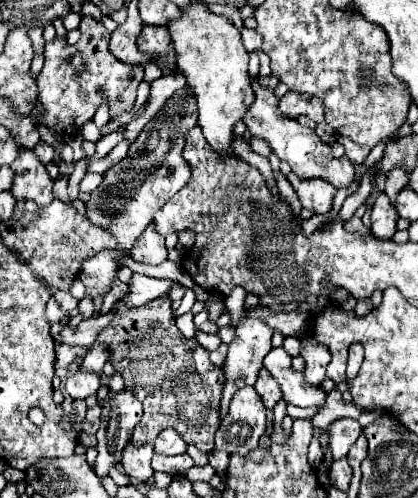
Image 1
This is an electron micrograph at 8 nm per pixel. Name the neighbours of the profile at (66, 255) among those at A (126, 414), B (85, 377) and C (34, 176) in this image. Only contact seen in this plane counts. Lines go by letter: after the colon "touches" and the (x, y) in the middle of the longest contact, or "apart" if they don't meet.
A: apart
B: apart
C: touches (35, 202)

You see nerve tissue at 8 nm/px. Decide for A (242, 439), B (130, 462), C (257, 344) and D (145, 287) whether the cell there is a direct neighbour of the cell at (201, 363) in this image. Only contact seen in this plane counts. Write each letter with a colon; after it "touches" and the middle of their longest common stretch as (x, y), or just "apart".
A: touches (215, 432)
B: touches (141, 444)
C: touches (222, 394)
D: touches (142, 304)

